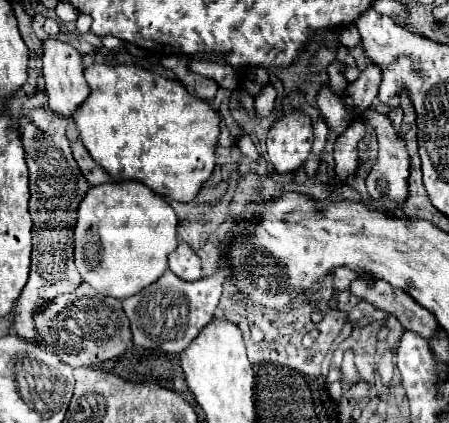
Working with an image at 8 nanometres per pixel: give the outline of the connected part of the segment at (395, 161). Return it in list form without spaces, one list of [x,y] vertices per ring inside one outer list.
[[[367,109],[367,113],[363,113],[363,119],[377,131],[379,137],[379,157],[375,167],[371,169],[369,177],[367,177],[367,189],[371,193],[371,197],[375,197],[375,201],[371,203],[375,209],[393,213],[399,203],[407,197],[407,177],[409,177],[409,155],[405,151],[405,143],[403,139],[395,133],[395,129],[391,127],[391,121],[387,119],[387,115],[375,111],[375,109]]]

